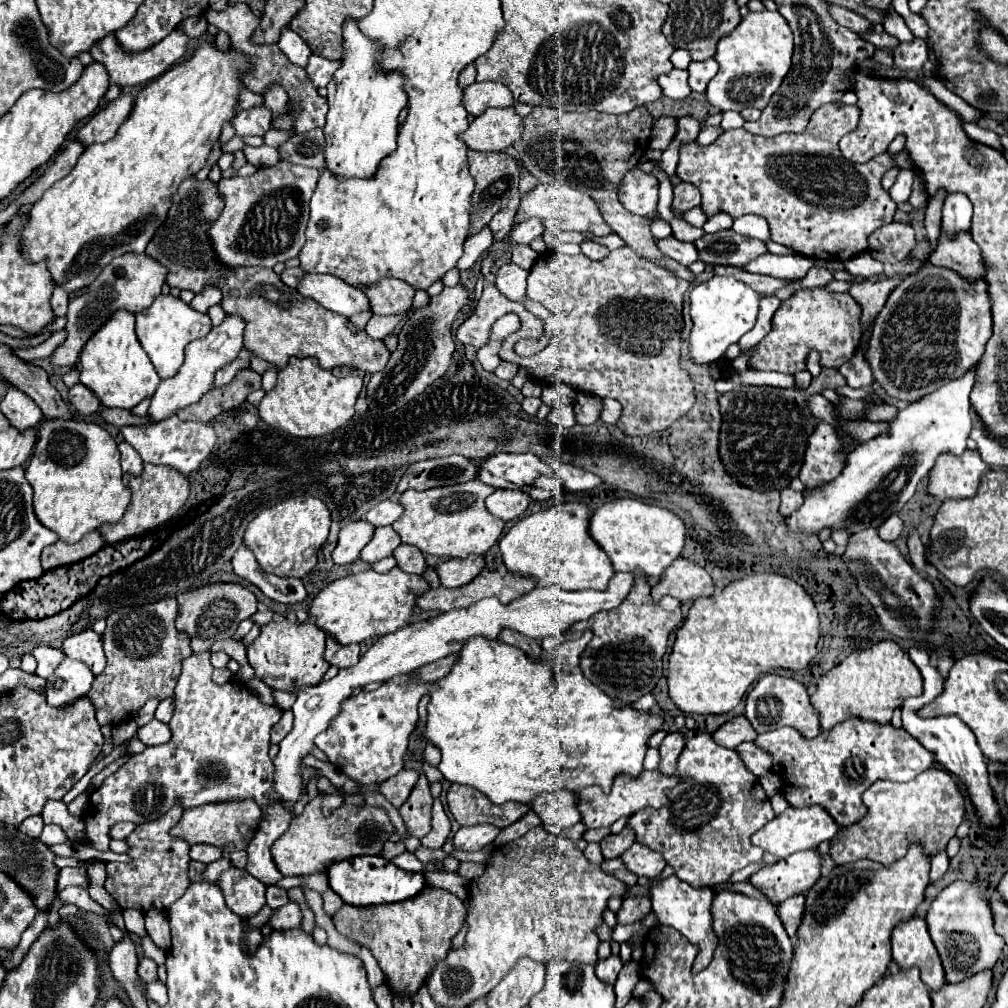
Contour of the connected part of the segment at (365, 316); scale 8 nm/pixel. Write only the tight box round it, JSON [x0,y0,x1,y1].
[347,310,373,334]

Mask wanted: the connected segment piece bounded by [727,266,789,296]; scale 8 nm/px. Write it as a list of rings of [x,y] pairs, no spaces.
[[[727,266],[727,276],[733,276],[735,280],[747,284],[749,288],[753,288],[755,292],[759,294],[773,294],[777,292],[781,286],[789,284],[789,282],[781,282],[777,278],[771,278],[771,276],[763,276],[763,274],[751,274],[747,270],[741,270],[741,268],[735,268],[735,266]]]

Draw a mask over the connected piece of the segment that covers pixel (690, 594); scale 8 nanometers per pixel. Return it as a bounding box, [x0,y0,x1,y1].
[651,558,715,602]

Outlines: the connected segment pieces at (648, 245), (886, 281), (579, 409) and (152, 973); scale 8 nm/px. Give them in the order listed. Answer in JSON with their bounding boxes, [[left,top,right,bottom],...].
[[513,106,695,282],[849,276,905,338],[573,392,601,426],[137,958,157,982]]

